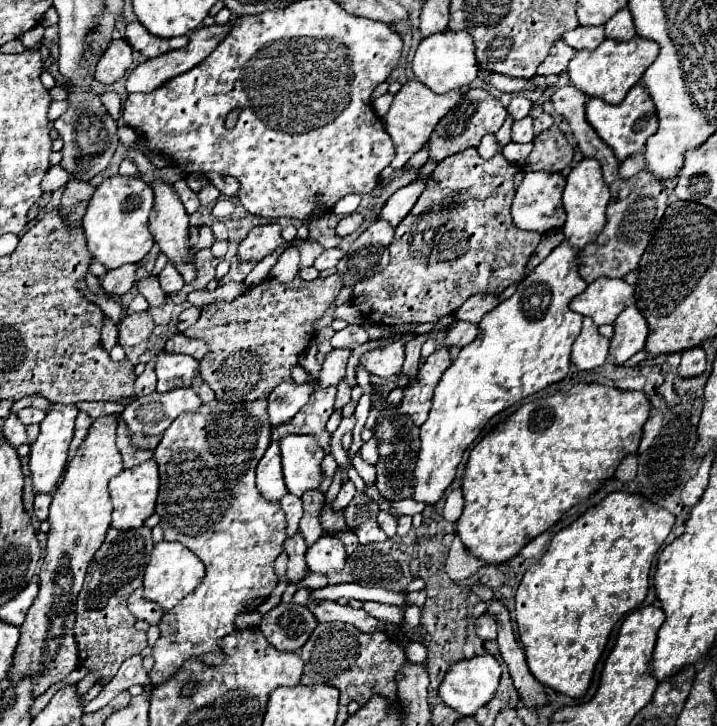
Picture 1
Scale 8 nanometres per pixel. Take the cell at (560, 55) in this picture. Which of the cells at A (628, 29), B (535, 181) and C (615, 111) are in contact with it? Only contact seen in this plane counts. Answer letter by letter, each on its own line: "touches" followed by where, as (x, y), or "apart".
A: apart
B: apart
C: apart

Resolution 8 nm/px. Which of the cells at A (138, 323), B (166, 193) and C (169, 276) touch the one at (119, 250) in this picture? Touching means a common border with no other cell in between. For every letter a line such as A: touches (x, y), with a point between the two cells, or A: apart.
A: apart
B: touches (150, 213)
C: apart

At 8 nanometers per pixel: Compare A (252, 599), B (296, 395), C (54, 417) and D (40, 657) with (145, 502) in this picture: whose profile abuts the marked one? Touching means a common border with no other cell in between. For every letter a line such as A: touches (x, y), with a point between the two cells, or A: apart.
A: touches (159, 484)
B: apart
C: apart
D: touches (110, 497)

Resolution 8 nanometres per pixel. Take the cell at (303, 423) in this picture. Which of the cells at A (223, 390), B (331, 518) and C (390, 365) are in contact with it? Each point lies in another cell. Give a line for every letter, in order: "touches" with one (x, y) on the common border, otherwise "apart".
A: apart
B: apart
C: apart

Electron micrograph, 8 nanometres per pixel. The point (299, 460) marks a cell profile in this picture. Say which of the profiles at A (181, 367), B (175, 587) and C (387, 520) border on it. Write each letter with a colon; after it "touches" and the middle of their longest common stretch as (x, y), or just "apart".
A: apart
B: apart
C: apart

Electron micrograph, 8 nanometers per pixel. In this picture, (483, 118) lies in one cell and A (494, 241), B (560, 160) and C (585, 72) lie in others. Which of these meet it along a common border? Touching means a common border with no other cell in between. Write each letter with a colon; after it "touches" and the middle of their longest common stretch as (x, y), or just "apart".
A: touches (457, 152)
B: apart
C: apart

